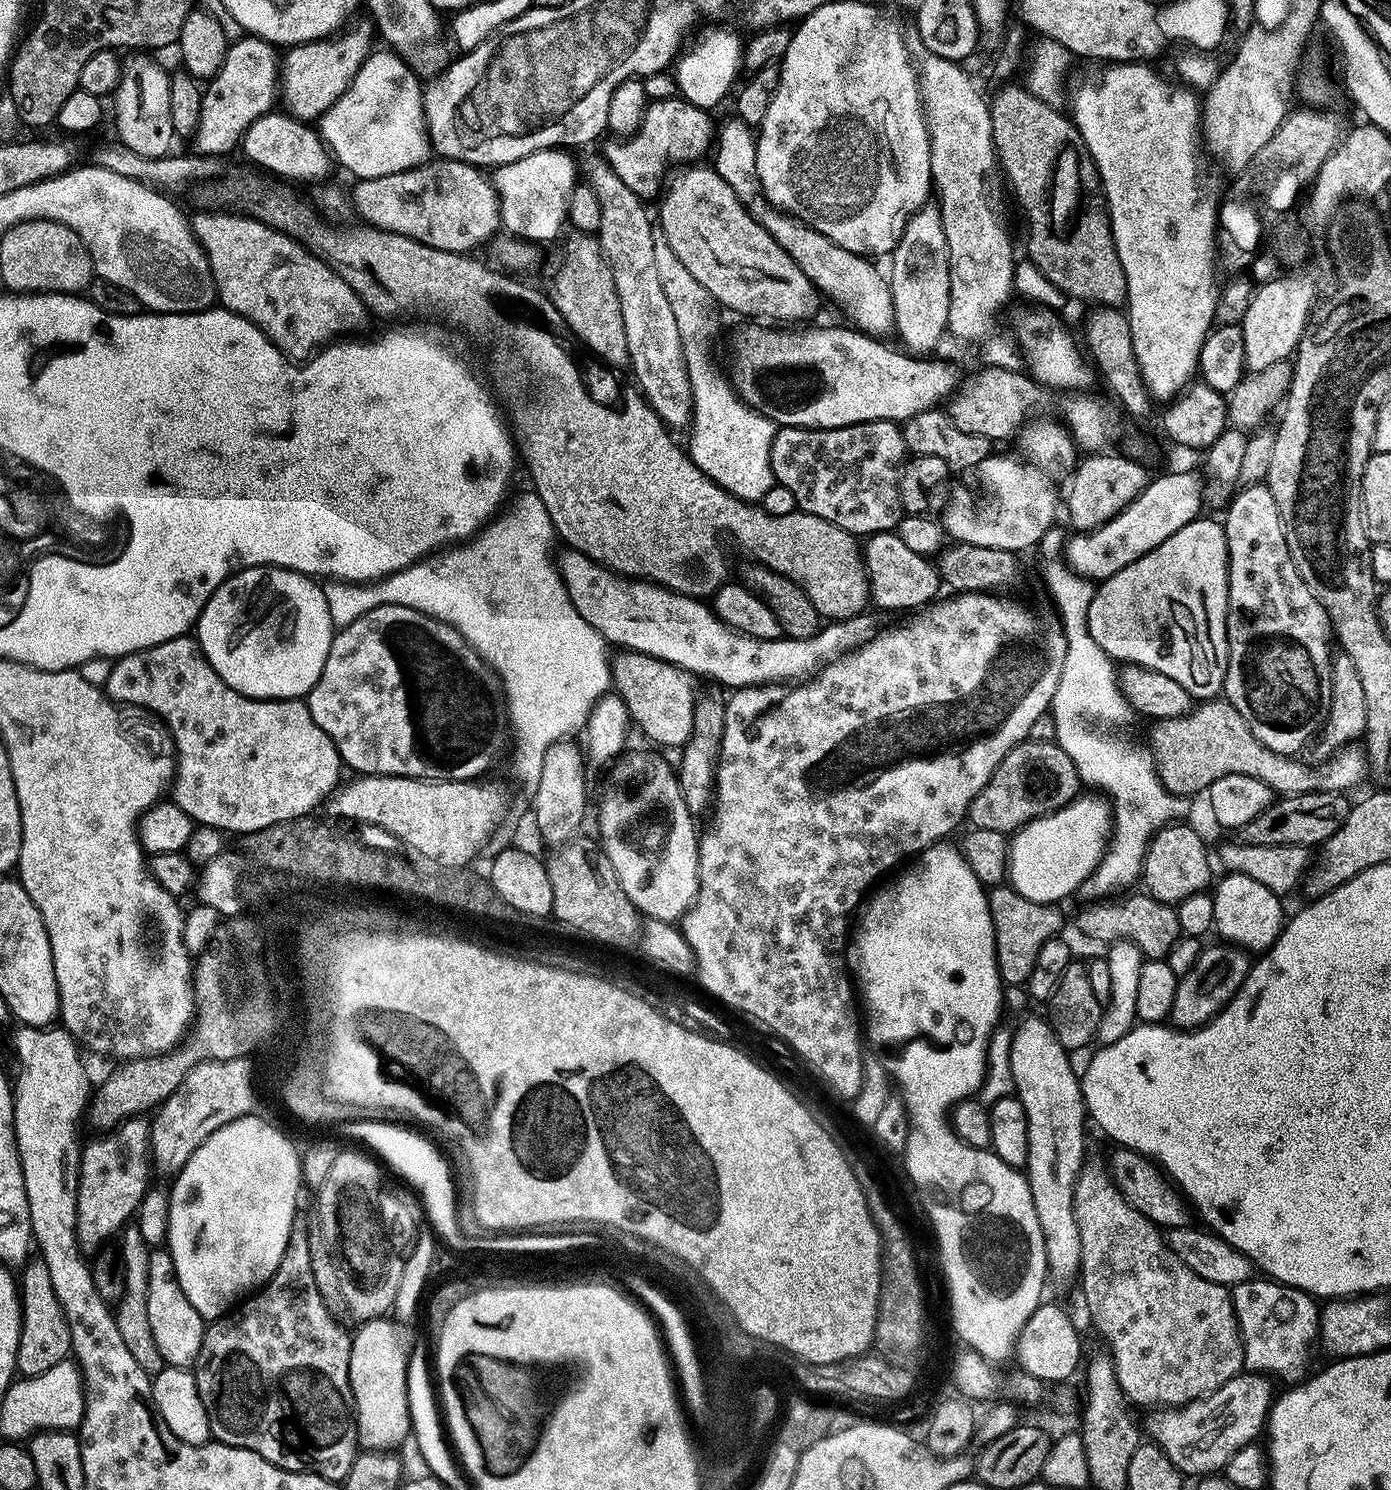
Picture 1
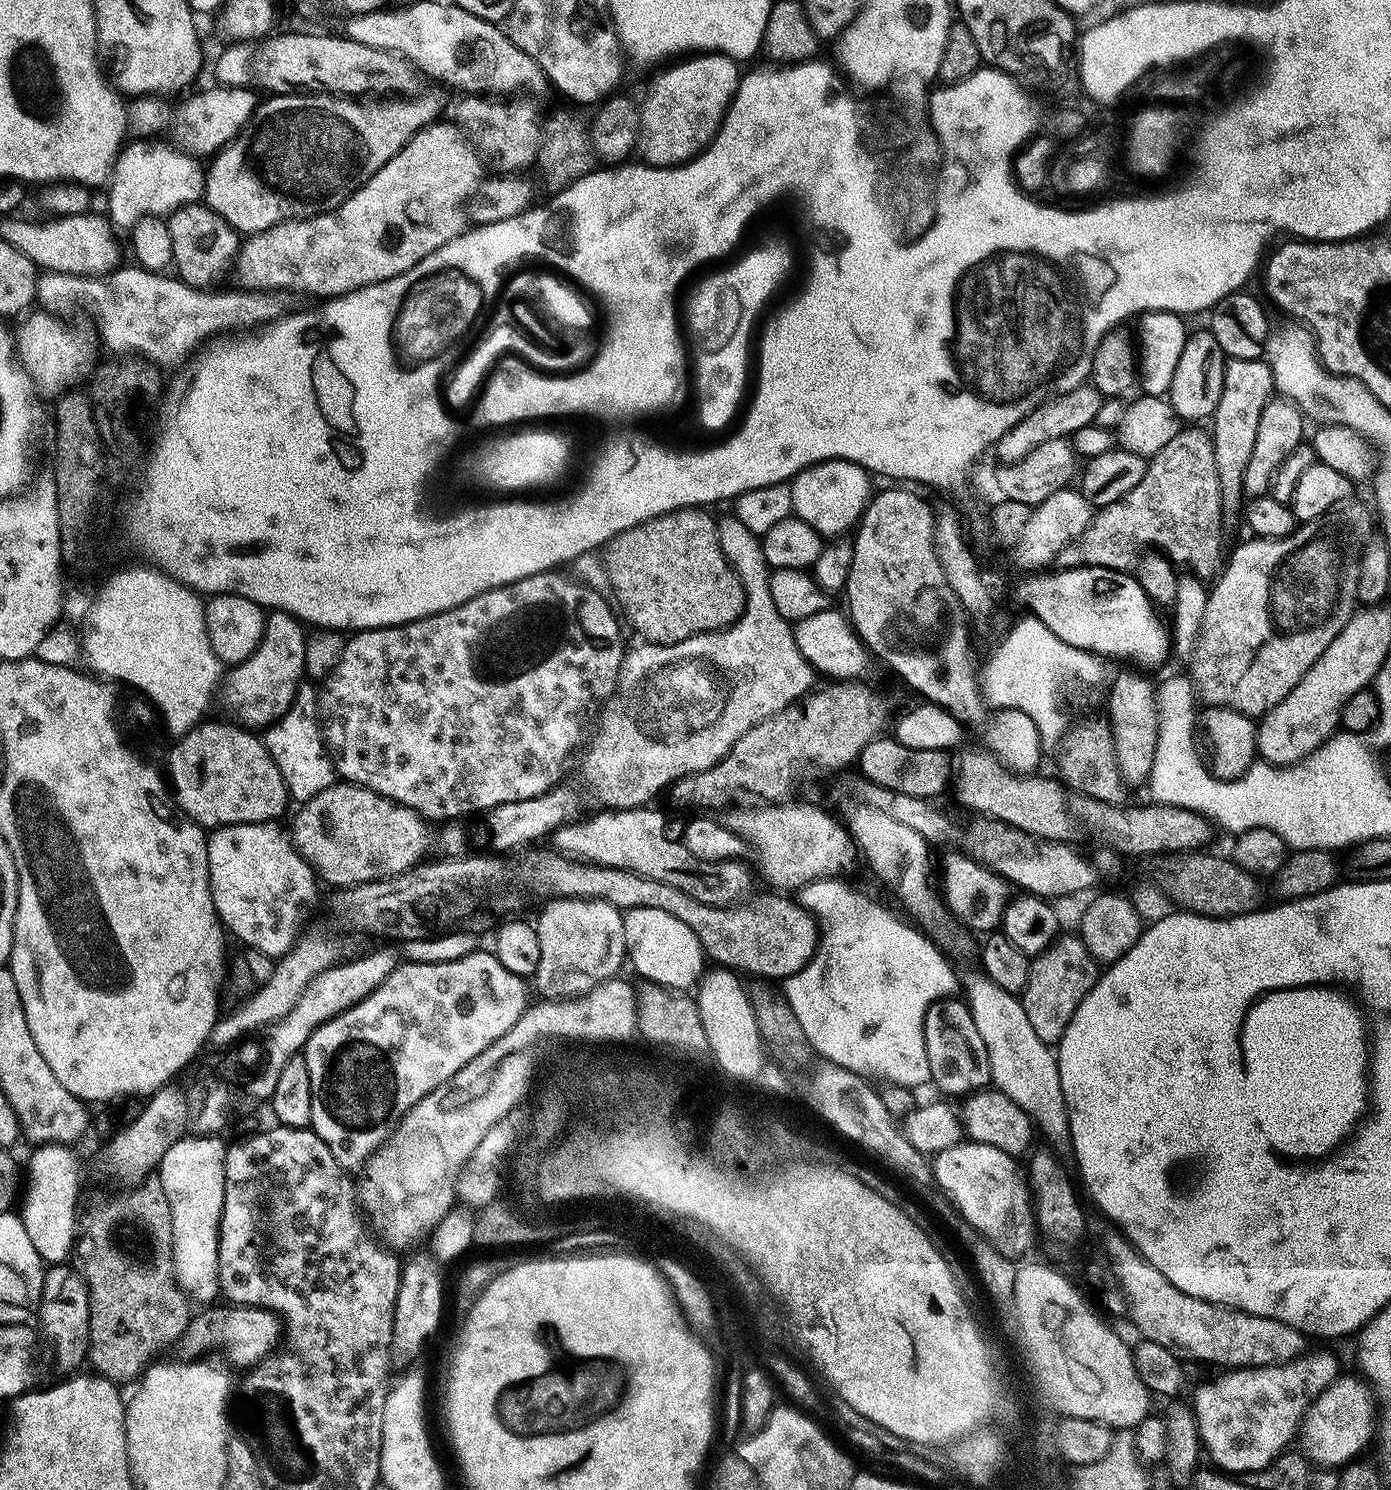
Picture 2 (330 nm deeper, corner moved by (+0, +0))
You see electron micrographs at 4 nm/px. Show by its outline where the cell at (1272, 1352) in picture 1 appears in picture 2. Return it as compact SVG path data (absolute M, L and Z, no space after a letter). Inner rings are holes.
M1305 1351L1297 1360L1285 1364L1267 1364L1261 1368L1237 1368L1221 1371L1217 1380L1208 1380L1196 1392L1194 1411L1200 1430L1200 1441L1205 1453L1212 1455L1212 1460L1225 1473L1249 1474L1270 1468L1289 1446L1292 1439L1297 1439L1301 1431L1303 1416L1312 1400L1335 1382L1341 1375L1340 1364L1328 1352Z

